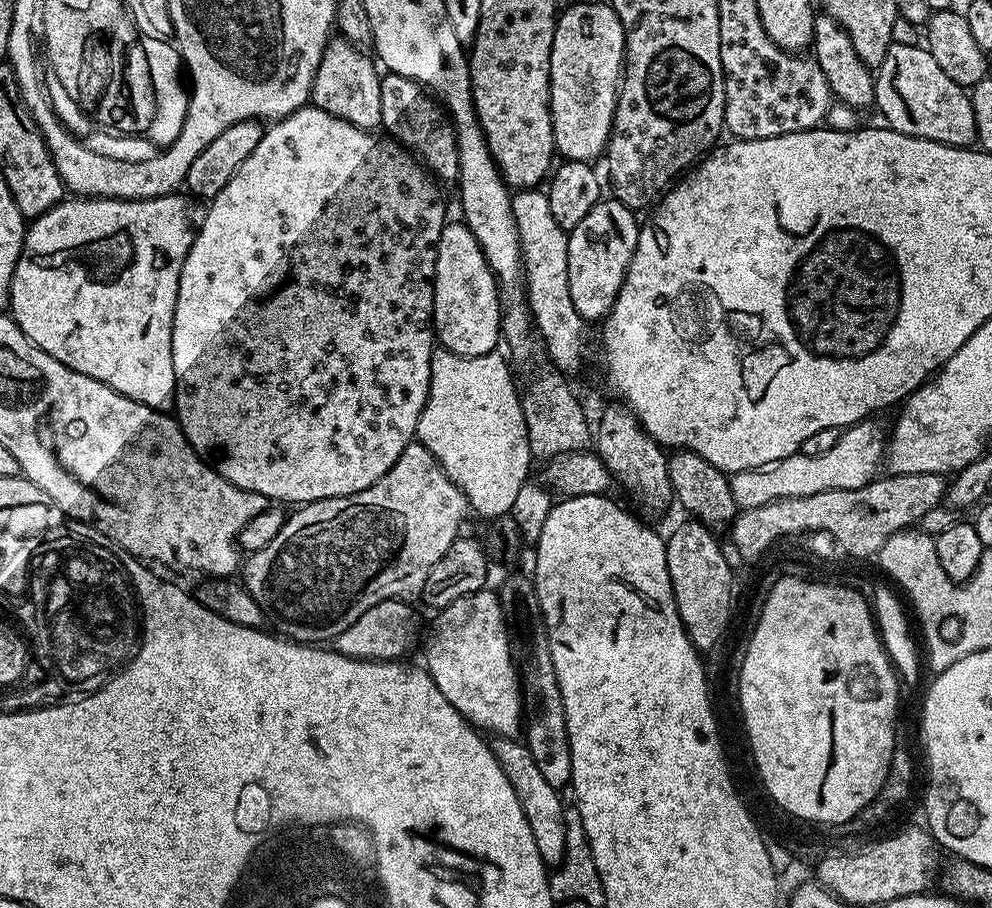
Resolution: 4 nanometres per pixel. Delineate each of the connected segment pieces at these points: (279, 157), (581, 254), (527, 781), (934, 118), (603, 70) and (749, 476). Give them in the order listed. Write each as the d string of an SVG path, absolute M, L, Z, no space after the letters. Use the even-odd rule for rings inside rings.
M305 106L294 110L288 116L269 123L264 128L264 136L254 152L240 166L235 174L226 182L222 191L210 200L207 205L204 220L186 254L186 262L180 271L178 282L178 298L174 310L172 323L172 357L174 358L174 374L176 375L176 403L174 415L180 422L184 437L192 443L192 449L199 456L207 458L212 467L222 478L226 478L234 486L242 490L250 490L265 496L269 502L279 502L281 505L303 506L313 504L315 500L326 498L342 498L350 494L358 494L358 490L366 490L366 486L374 486L378 478L385 476L398 462L398 454L406 450L406 446L413 443L418 418L422 414L424 404L428 401L428 387L430 386L430 362L434 351L434 329L432 327L432 307L434 306L433 280L436 278L436 247L446 223L444 217L444 204L440 201L440 192L437 181L433 179L427 168L415 158L410 158L410 153L405 145L367 128L359 128L334 114L326 114L326 110L315 106Z
M601 199L590 214L568 232L568 285L574 310L585 322L603 321L614 306L640 237L637 213L621 200Z
M496 738L491 741L490 747L502 766L502 774L506 774L506 778L510 778L510 786L514 786L514 790L518 794L518 802L526 814L526 822L530 822L530 834L534 834L534 846L538 846L538 854L542 858L542 862L545 866L561 864L566 854L566 826L564 825L566 804L565 801L560 801L561 793L554 786L550 786L550 783L546 782L544 775L541 775L541 771L538 770L537 763L531 757L531 752L527 745L519 739Z
M891 44L874 72L875 107L884 115L883 123L907 136L949 144L955 148L969 147L976 140L976 123L972 97L934 58L927 47L915 44Z
M611 3L604 4L576 4L559 13L556 29L554 30L554 42L550 50L550 114L552 115L552 129L554 130L554 142L556 151L564 160L595 161L595 156L605 151L608 147L608 138L612 135L612 119L616 113L616 98L618 85L622 79L622 65L624 63L624 31L618 14L612 9Z
M861 422L841 431L831 450L817 456L787 456L761 468L731 473L732 493L737 509L766 506L782 498L822 494L822 490L854 490L877 479L886 460L886 432L876 422Z

